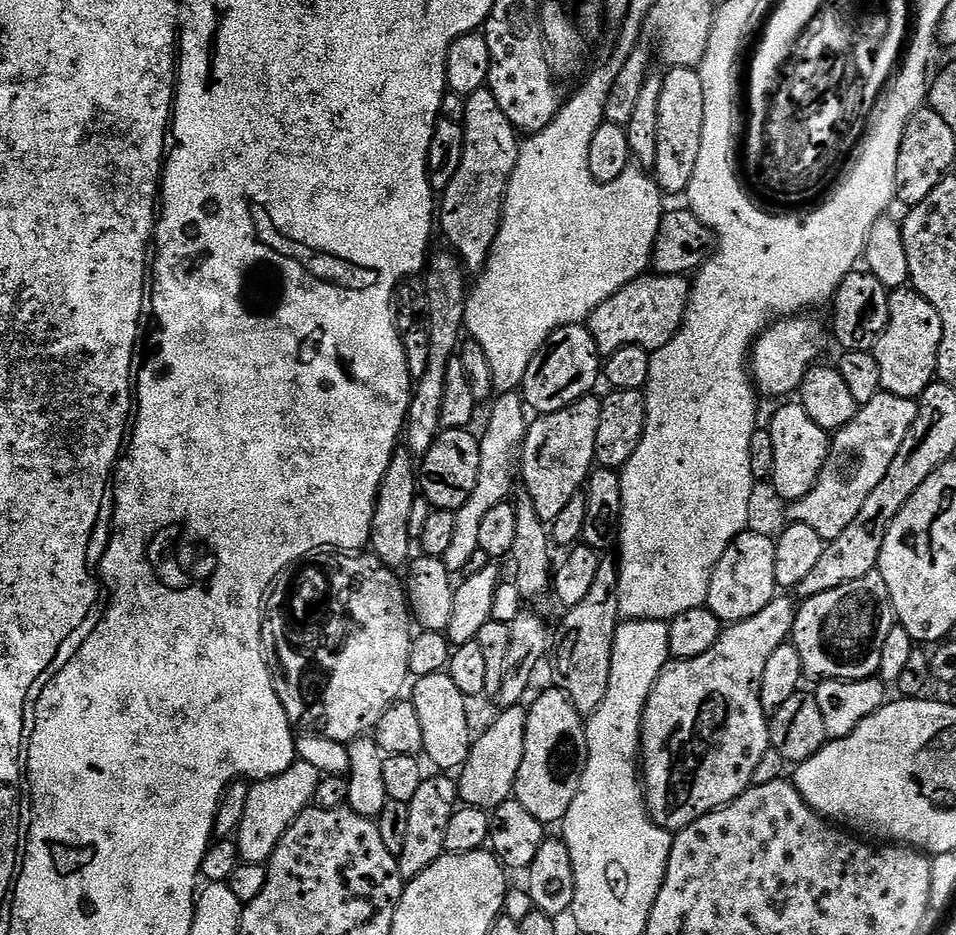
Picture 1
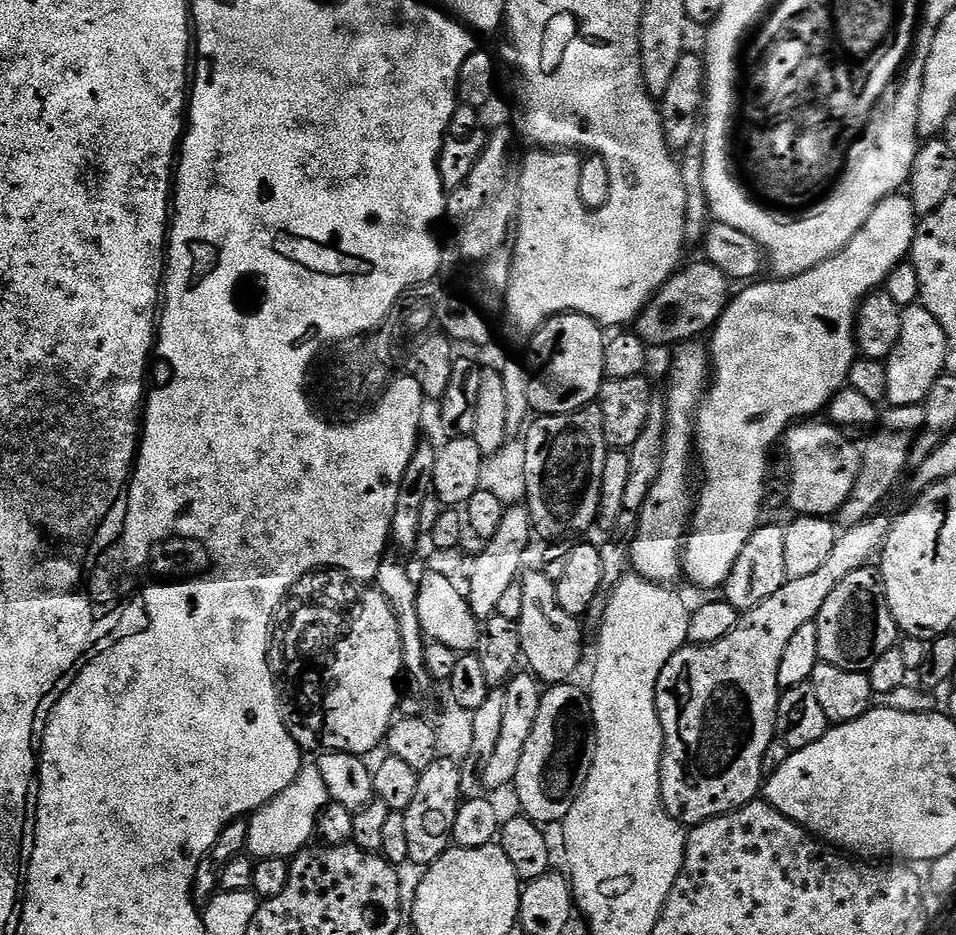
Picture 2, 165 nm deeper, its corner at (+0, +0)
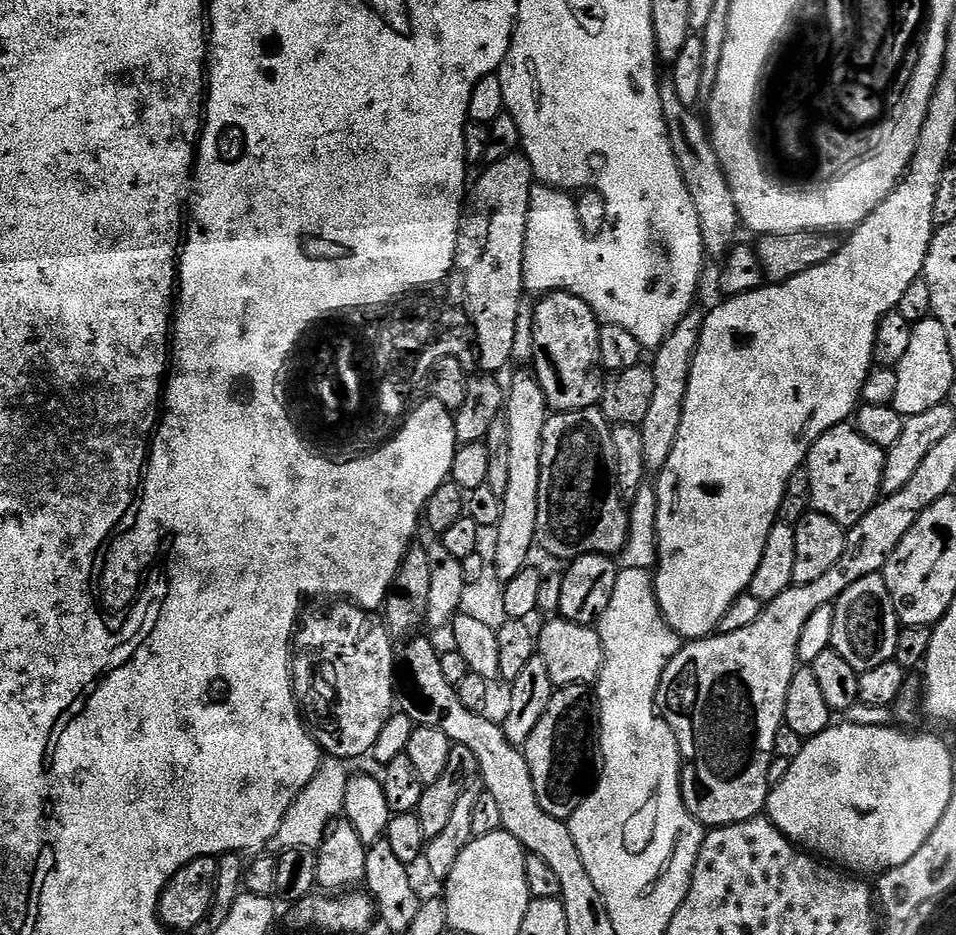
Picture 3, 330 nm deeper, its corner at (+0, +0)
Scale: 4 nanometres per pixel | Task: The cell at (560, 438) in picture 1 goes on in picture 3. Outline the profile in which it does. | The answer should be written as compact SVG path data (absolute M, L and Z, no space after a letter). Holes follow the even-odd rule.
M599 407L549 415L542 430L542 478L538 486L536 538L563 562L586 554L615 557L628 544L628 512L616 485L612 428Z

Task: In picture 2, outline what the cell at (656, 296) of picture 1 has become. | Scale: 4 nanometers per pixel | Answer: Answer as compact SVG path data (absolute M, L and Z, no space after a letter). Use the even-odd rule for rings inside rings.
M707 262L692 264L688 269L677 271L675 276L670 277L665 284L650 298L650 302L640 311L634 321L634 331L642 337L645 344L680 344L683 340L692 340L695 336L711 333L712 329L720 320L720 315L728 308L728 302L734 295L733 281L728 279L722 269Z

